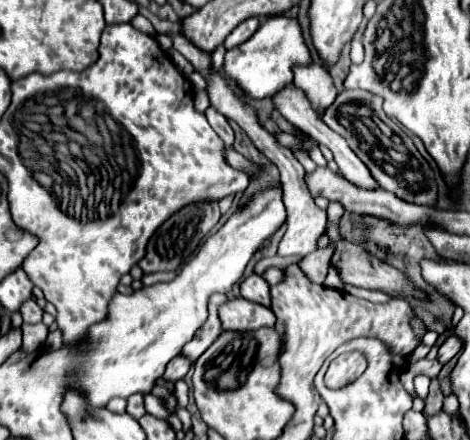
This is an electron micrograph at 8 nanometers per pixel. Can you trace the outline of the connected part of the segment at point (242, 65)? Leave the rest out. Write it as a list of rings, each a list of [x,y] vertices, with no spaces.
[[[269,17],[261,23],[251,39],[241,43],[235,49],[229,49],[225,55],[225,73],[239,83],[239,87],[253,99],[271,97],[285,83],[293,83],[293,67],[295,65],[309,65],[311,53],[303,41],[301,23],[297,17]]]

